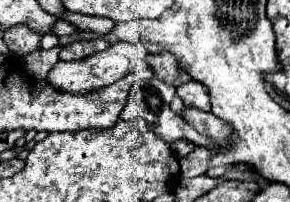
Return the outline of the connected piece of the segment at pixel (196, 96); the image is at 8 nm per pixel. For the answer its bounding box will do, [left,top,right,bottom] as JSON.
[176,81,210,111]

